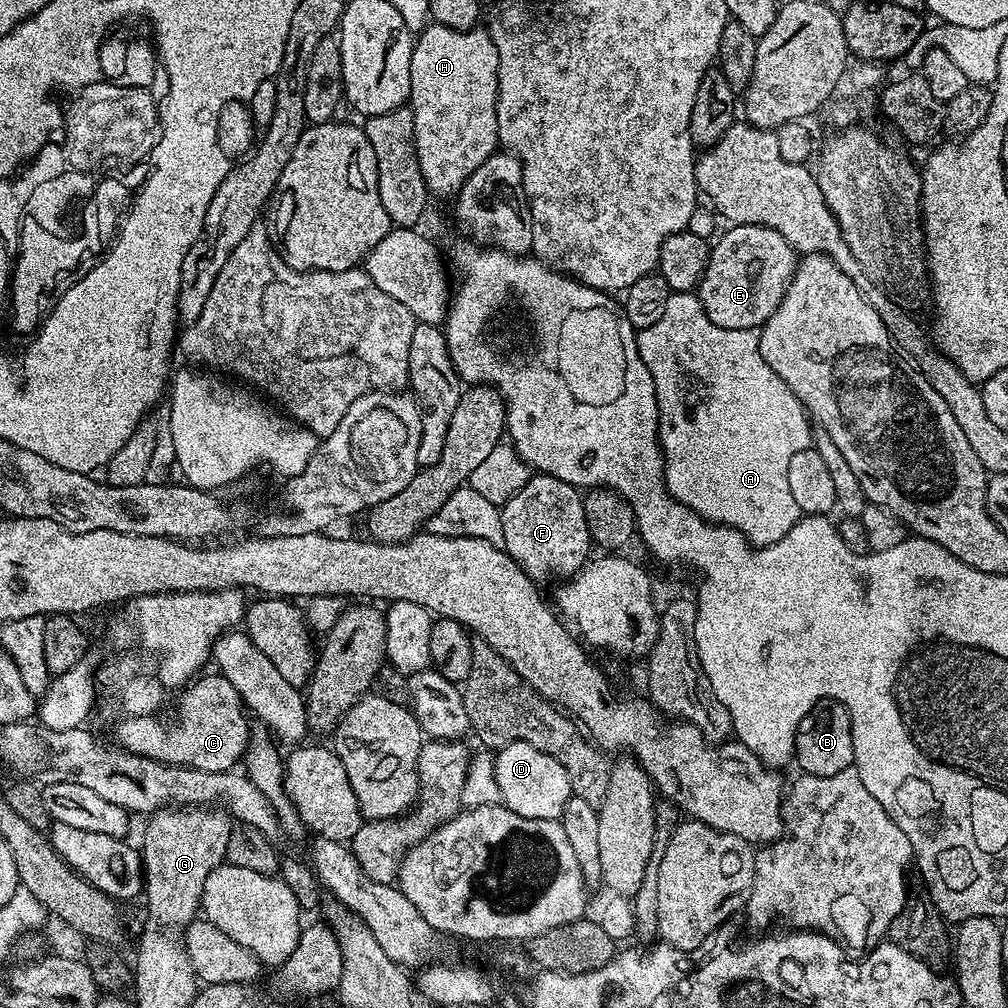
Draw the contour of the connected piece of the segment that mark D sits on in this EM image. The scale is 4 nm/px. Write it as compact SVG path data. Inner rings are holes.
M514 742L499 749L494 756L495 774L504 807L522 814L522 818L559 820L572 795L572 783L562 766L550 754L530 746L530 742Z

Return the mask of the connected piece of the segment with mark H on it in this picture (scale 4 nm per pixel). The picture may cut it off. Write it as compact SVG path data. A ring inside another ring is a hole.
M432 22L415 37L410 58L410 107L414 114L414 142L422 178L433 197L455 197L456 193L498 148L498 50L483 27L467 30L447 28Z

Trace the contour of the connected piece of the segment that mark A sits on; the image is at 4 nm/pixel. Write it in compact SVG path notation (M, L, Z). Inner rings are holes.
M695 291L672 292L666 298L666 310L654 322L654 326L639 329L636 334L638 354L642 354L642 362L646 362L646 370L650 370L650 378L654 378L654 390L658 398L658 414L660 415L660 449L664 452L664 481L668 492L680 504L694 510L703 520L711 520L717 526L738 530L758 548L778 542L786 538L786 534L801 518L798 502L794 502L794 494L790 494L790 458L798 454L798 450L813 447L813 425L810 417L801 406L799 398L766 366L766 358L762 358L760 349L760 333L757 329L726 330L722 326L714 326L710 318L706 318L706 310L702 310L702 302Z

